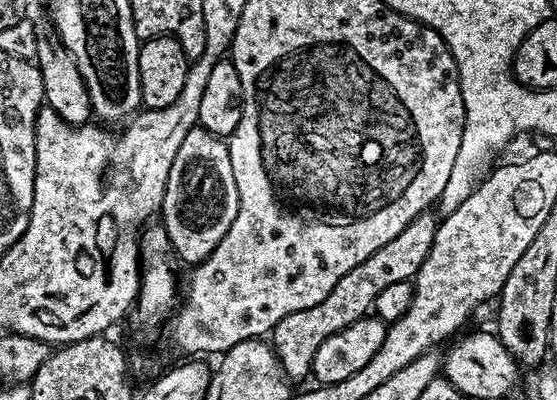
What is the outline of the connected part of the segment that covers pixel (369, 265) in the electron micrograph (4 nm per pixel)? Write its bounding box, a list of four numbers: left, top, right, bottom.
[271,212,438,378]

